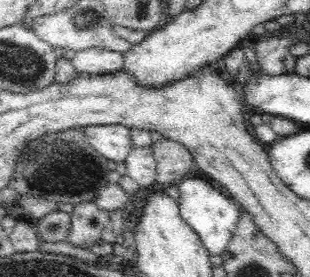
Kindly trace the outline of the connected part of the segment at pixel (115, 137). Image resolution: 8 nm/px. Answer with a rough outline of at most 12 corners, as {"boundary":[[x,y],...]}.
{"boundary":[[89,125],[83,135],[106,160],[123,163],[133,142],[123,125]]}

